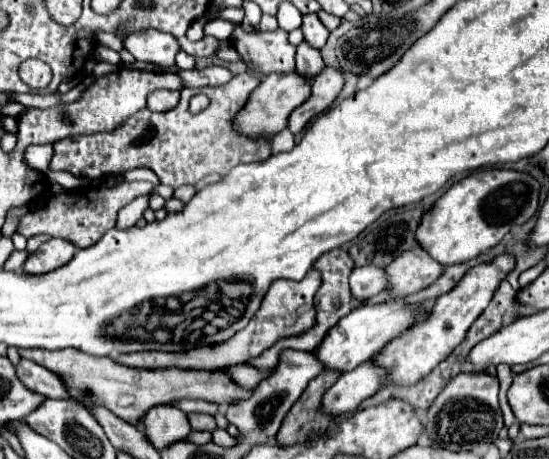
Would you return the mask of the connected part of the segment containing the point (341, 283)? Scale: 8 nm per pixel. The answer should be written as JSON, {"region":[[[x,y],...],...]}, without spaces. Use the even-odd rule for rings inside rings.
{"region":[[[335,248],[327,254],[323,254],[319,258],[319,262],[315,262],[315,268],[321,270],[321,276],[323,276],[323,284],[321,284],[321,290],[317,292],[317,298],[315,298],[315,308],[317,308],[317,324],[313,326],[313,330],[309,330],[307,334],[299,334],[299,338],[281,338],[281,342],[275,342],[275,346],[271,346],[271,350],[263,350],[263,354],[259,354],[259,358],[251,358],[251,362],[247,362],[249,366],[255,366],[259,370],[271,370],[275,364],[277,364],[277,358],[279,358],[279,352],[283,348],[295,348],[295,350],[305,350],[305,352],[313,352],[315,346],[321,342],[321,338],[327,334],[329,328],[333,328],[343,316],[347,316],[353,308],[357,308],[361,302],[357,302],[351,292],[349,292],[349,284],[347,284],[347,278],[353,270],[353,260],[351,256],[341,250],[341,248]]]}

